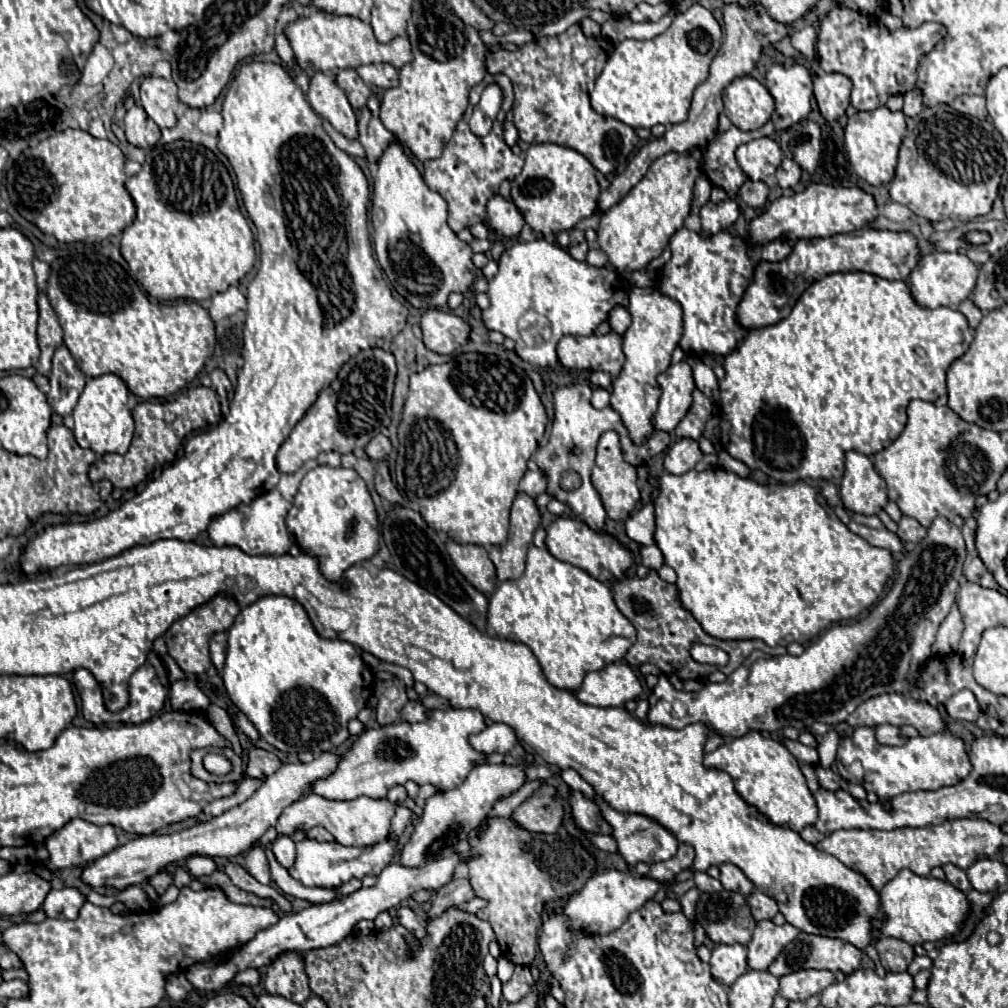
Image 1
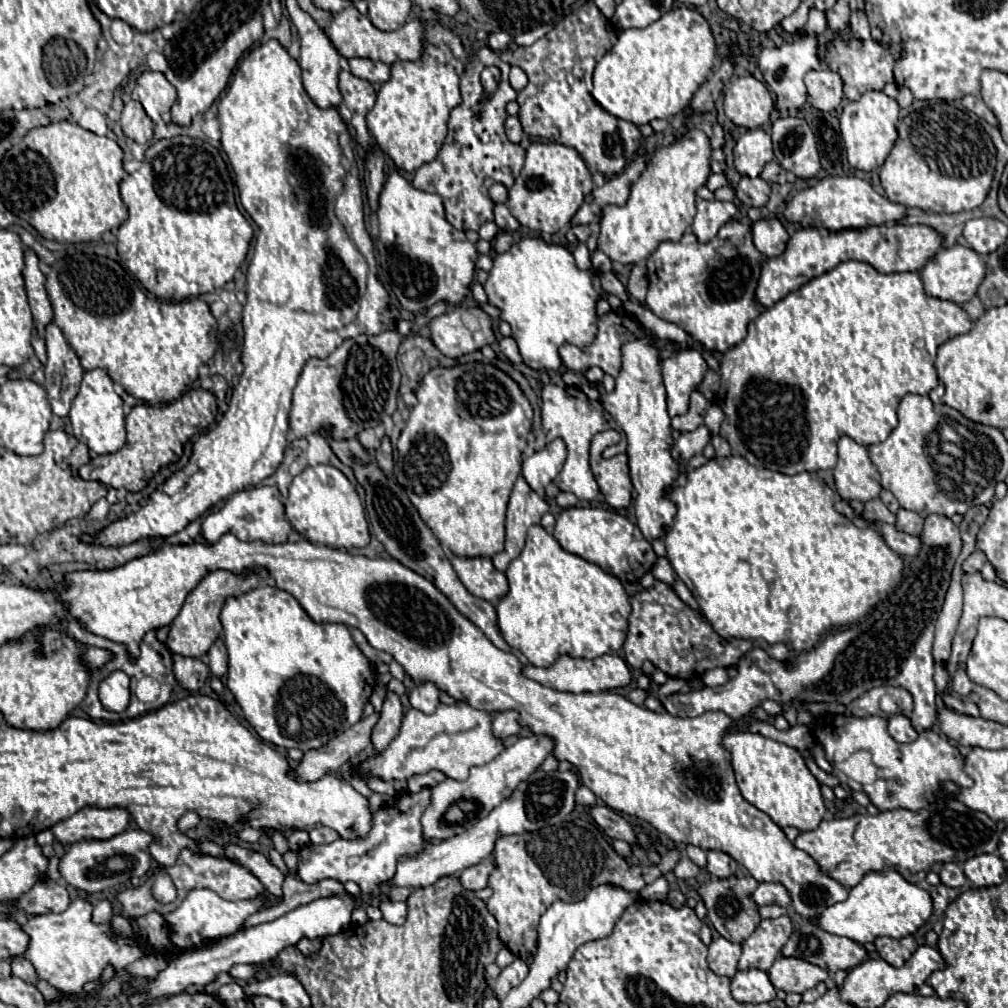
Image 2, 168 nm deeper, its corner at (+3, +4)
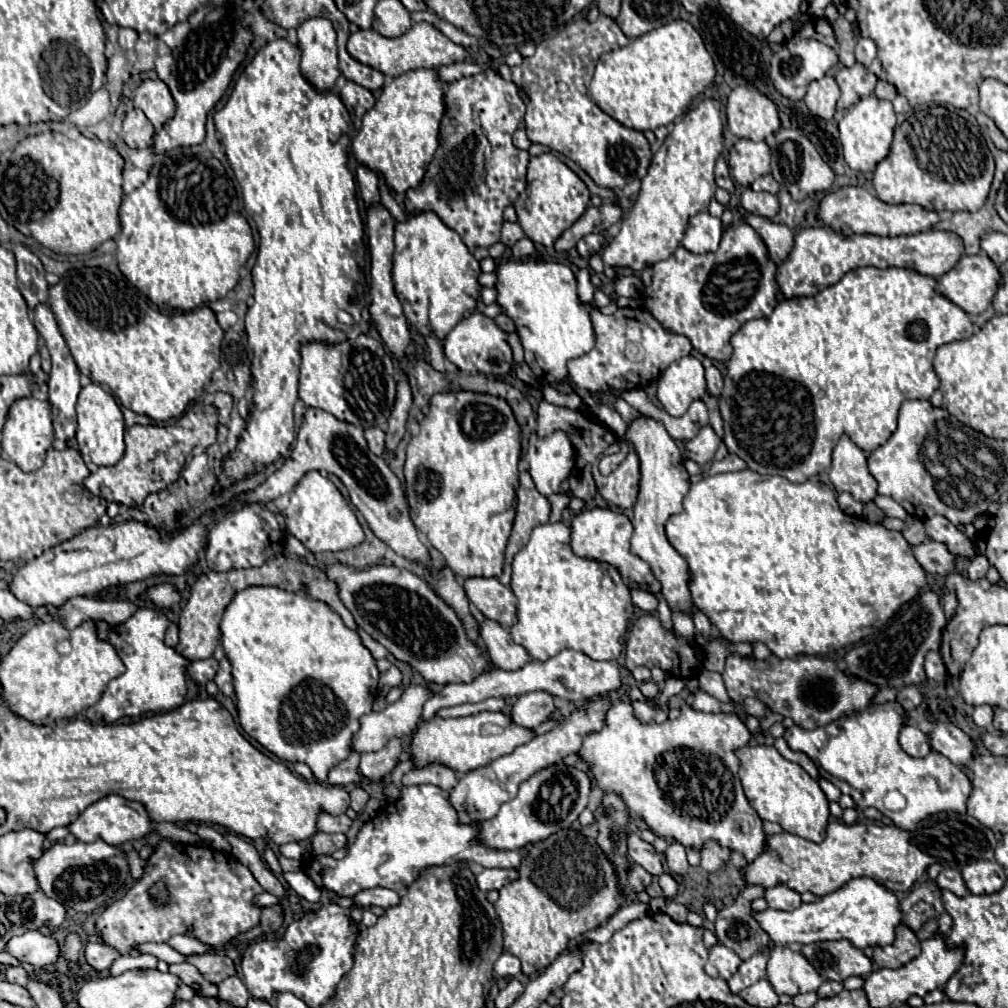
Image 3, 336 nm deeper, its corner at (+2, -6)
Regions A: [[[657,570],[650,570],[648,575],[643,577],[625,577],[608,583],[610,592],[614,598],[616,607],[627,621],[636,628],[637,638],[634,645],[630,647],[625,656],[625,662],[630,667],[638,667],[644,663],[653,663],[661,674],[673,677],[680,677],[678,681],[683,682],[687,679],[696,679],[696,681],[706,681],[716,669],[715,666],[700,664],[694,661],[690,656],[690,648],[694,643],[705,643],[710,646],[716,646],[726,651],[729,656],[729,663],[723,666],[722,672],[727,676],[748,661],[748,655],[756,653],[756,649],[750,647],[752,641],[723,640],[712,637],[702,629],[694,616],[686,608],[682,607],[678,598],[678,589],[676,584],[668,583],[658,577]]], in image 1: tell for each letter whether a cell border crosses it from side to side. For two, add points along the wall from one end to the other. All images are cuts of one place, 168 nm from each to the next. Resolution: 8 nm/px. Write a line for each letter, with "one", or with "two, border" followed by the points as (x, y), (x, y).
A: one

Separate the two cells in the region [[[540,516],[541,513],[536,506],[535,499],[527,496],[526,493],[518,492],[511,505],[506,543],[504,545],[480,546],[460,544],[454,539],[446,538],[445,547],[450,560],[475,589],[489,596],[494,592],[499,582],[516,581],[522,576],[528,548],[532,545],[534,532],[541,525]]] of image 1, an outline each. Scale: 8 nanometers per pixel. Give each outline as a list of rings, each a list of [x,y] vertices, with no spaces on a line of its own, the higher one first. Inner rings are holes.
[[[518,492],[511,505],[506,543],[485,546],[494,563],[498,582],[516,581],[522,576],[528,548],[532,545],[534,532],[541,525],[540,516],[535,499]]]
[[[446,538],[445,547],[456,569],[475,589],[488,596],[494,592],[499,582],[494,563],[485,546],[460,544],[454,539]]]

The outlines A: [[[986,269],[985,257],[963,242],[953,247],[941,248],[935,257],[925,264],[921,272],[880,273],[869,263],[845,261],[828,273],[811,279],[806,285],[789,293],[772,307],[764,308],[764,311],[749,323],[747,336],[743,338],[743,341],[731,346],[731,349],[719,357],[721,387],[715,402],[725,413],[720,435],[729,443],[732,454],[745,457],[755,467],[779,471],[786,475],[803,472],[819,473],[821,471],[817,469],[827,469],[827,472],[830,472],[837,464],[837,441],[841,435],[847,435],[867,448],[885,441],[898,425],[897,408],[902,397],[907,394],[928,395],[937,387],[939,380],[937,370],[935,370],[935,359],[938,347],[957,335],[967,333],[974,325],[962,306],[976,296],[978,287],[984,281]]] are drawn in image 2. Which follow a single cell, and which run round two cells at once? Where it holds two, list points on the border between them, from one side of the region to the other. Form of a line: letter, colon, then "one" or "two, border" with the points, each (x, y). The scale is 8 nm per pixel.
A: two, border (920, 272), (923, 289), (927, 294), (937, 298), (953, 300), (961, 306)

